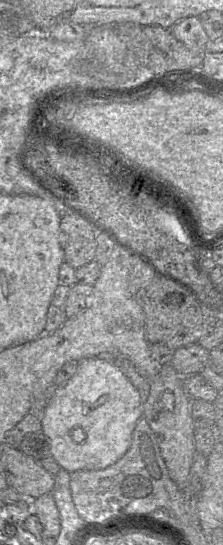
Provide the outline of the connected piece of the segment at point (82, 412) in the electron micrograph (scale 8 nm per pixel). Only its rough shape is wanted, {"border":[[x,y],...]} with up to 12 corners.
{"border":[[78,362],[41,419],[69,473],[124,456],[143,408],[114,364]]}

